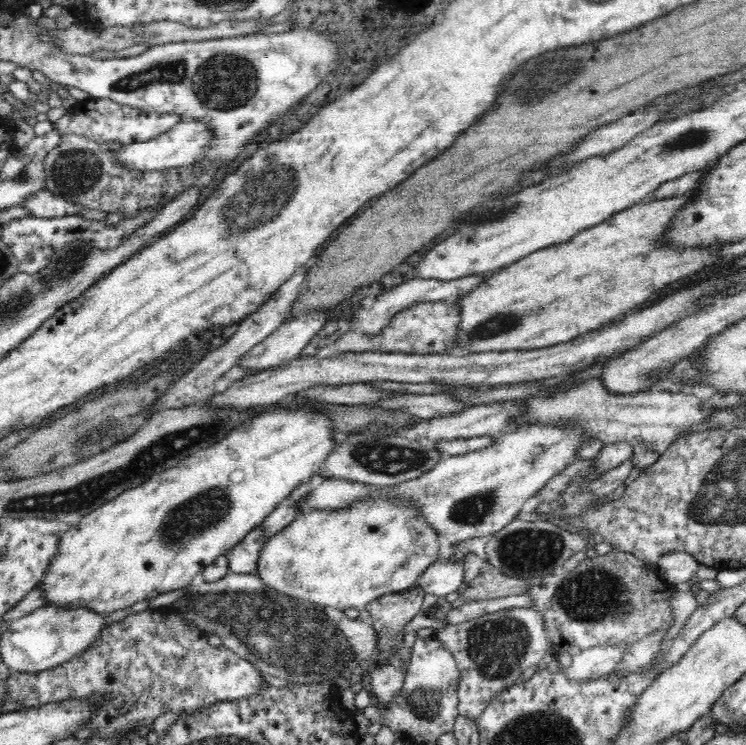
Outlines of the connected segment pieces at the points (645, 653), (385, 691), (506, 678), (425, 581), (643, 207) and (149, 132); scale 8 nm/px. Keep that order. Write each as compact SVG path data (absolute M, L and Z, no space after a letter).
M672 625L660 628L660 630L645 637L642 641L630 645L630 648L626 650L613 672L636 672L636 670L642 670L644 666L650 664L654 655L660 651L660 645L666 635L666 631Z
M379 663L369 673L371 675L370 694L374 694L382 704L390 704L400 694L405 679L399 664Z
M510 608L510 610L502 610L500 612L492 612L462 622L462 624L448 624L448 626L440 626L436 629L435 638L442 643L442 647L454 656L460 678L457 688L459 698L458 710L459 714L472 720L480 718L487 704L494 696L503 689L512 688L518 677L524 670L532 669L542 662L544 654L549 649L549 639L546 635L544 619L539 612L528 608Z
M438 555L436 562L420 574L415 584L428 594L446 597L450 592L458 592L463 582L463 564L456 557L442 558Z
M688 195L676 196L676 198L664 198L664 200L654 200L652 202L638 202L636 205L632 205L631 207L625 208L623 211L617 212L612 216L609 216L604 222L600 224L595 224L590 228L584 229L583 231L577 232L570 240L549 246L548 248L543 248L537 251L532 252L528 256L524 256L520 260L513 262L512 264L506 265L505 267L499 268L498 270L493 271L493 273L483 280L476 288L473 288L470 292L464 293L464 296L459 297L459 305L462 312L460 312L460 324L457 326L457 335L455 336L455 348L452 350L453 353L459 354L474 354L480 352L506 352L506 351L526 351L526 350L536 350L546 347L554 346L555 344L565 343L577 336L583 335L584 333L596 330L597 328L603 327L604 325L608 325L610 322L613 322L614 318L620 314L624 314L626 310L636 308L636 306L640 306L640 304L646 302L649 296L652 296L654 292L657 290L662 290L664 286L668 286L668 284L672 284L672 282L678 282L680 278L688 278L688 276L692 276L694 272L698 272L698 270L702 270L704 266L710 266L710 264L714 264L716 260L718 260L718 248L716 246L710 246L710 248L690 248L690 250L674 250L674 248L668 248L668 246L663 246L660 248L660 244L663 239L663 234L666 232L668 228L668 223L673 219L673 216L682 208L689 200Z
M102 99L90 101L89 104L78 102L76 107L67 110L61 118L53 123L53 126L56 127L56 131L58 131L60 136L72 133L88 137L90 140L100 141L100 143L102 141L114 140L122 145L130 145L152 140L158 134L174 128L180 121L180 115L176 113L160 114L142 108L124 106L112 100Z

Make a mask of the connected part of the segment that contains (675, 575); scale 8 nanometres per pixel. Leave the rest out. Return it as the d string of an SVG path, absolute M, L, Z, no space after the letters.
M676 551L665 554L654 566L661 580L670 586L688 582L697 574L700 563L690 553Z

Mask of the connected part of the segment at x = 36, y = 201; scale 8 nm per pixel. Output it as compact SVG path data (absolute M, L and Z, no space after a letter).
M45 188L29 196L25 201L22 201L20 205L29 212L30 217L36 218L72 216L83 209L81 204L64 200L61 196L56 196Z

